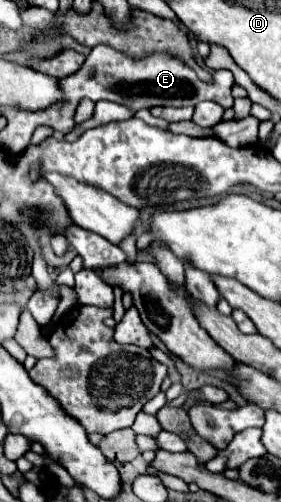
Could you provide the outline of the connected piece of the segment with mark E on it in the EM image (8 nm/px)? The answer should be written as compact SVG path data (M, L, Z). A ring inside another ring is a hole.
M96 46L86 58L82 70L76 76L60 80L60 84L64 84L64 92L68 92L68 100L72 100L72 104L78 104L82 98L90 98L92 102L110 100L132 110L154 106L196 106L204 100L212 100L222 108L232 108L234 104L234 98L230 94L234 76L230 70L216 70L210 82L202 82L196 72L192 72L192 68L188 68L180 58L168 52L154 52L146 58L136 60L120 50ZM92 70L96 74L92 74Z

